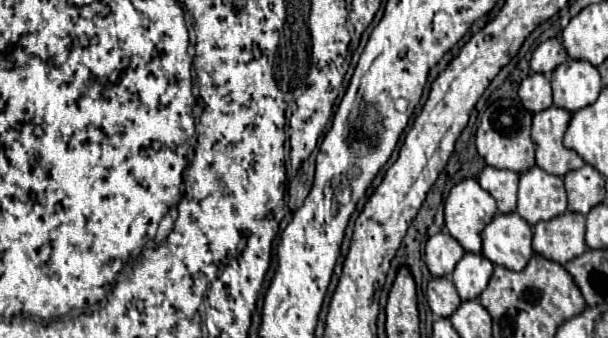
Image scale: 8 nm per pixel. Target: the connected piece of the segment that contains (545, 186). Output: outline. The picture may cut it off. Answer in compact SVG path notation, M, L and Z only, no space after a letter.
M536 165L520 175L516 213L522 213L530 225L546 221L546 217L556 217L564 211L566 189L562 177L550 175Z

